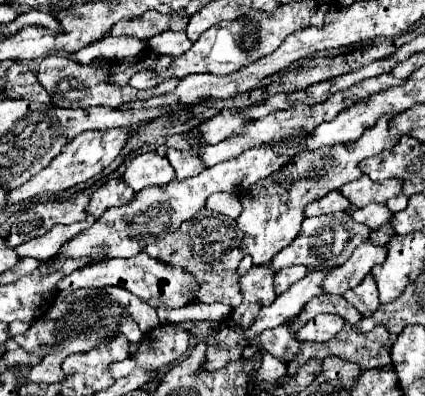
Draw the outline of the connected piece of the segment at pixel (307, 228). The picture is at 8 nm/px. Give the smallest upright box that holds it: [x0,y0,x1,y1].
[271,211,371,271]

